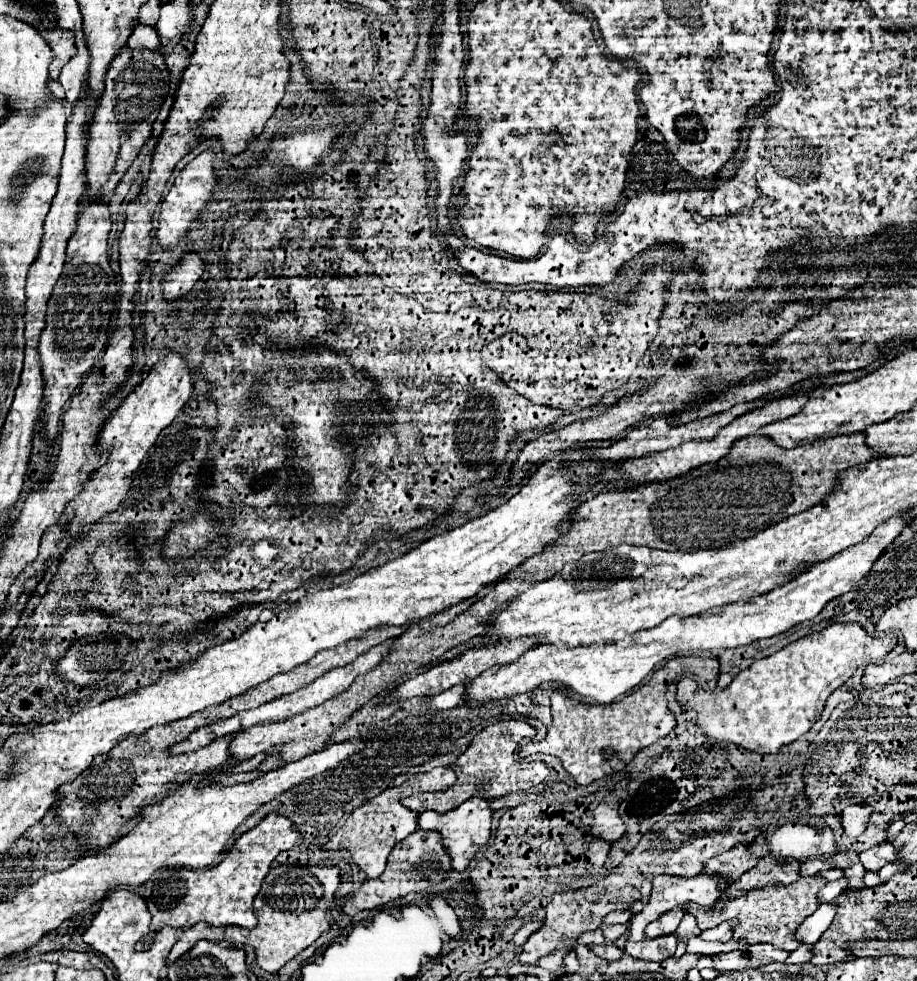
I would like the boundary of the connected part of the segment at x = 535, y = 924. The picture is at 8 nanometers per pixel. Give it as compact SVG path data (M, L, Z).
M530 921L530 923L522 925L522 927L516 931L516 935L514 935L514 945L522 945L540 925L542 925L542 921Z

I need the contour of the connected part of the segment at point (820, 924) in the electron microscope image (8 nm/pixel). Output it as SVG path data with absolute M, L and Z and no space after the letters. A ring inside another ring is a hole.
M822 903L810 917L804 919L804 923L796 931L796 937L802 943L810 943L810 945L816 943L820 935L830 927L836 911L838 911L836 903Z

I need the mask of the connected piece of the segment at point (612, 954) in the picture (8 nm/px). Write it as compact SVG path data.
M604 943L604 945L592 945L594 953L604 957L604 959L618 959L622 955L622 951L614 945L614 943Z

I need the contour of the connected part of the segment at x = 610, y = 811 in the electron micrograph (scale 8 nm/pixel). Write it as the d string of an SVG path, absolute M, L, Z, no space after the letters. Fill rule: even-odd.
M600 803L594 811L594 825L592 827L586 827L592 835L598 835L606 841L618 841L622 837L622 833L626 831L620 815L618 815L618 809L614 807L608 807L606 803Z

